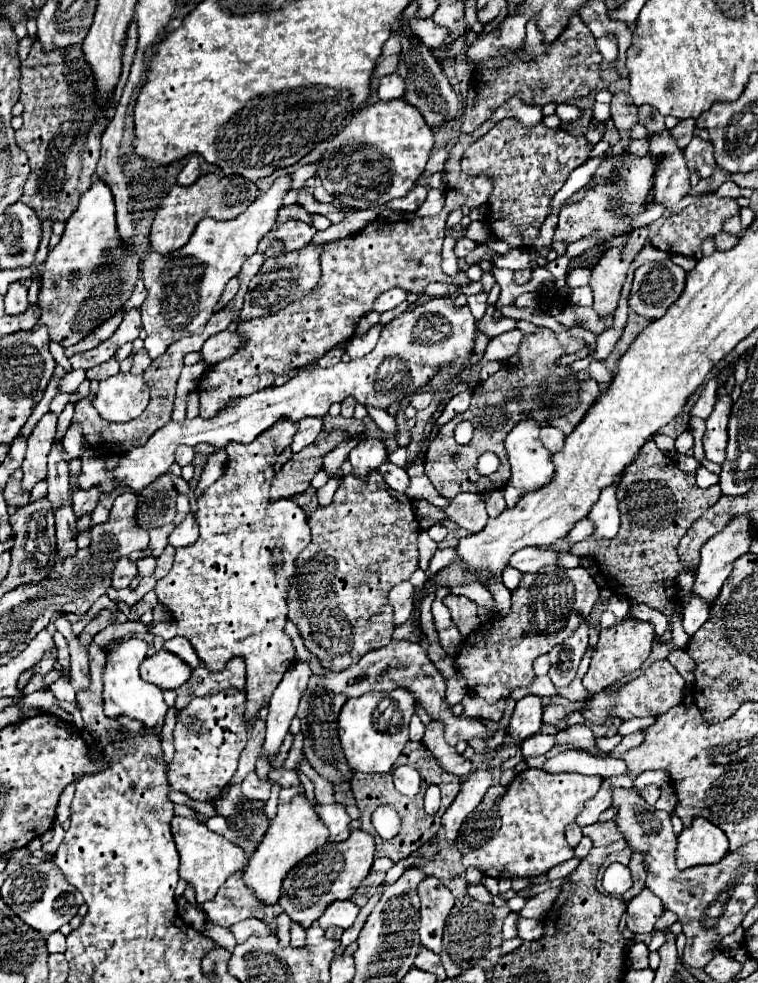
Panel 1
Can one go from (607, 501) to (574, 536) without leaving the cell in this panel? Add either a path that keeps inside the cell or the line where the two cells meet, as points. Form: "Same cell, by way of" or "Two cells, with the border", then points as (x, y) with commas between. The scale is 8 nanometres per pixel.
Two cells, with the border (588, 517), (595, 524), (595, 532), (592, 534), (592, 536)

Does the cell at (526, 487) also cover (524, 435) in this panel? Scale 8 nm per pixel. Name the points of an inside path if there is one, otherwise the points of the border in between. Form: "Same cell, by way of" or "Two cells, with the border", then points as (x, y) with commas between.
Same cell, by way of (526, 461)

